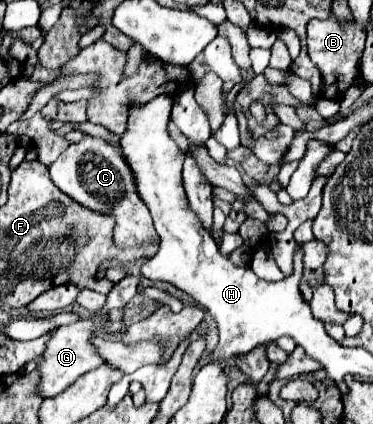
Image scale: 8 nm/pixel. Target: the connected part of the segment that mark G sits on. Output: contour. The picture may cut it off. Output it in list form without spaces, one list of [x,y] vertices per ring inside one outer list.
[[[76,321],[72,325],[56,329],[50,339],[46,341],[46,349],[42,353],[42,363],[38,365],[40,375],[40,389],[38,395],[42,399],[50,399],[54,395],[60,395],[64,389],[68,389],[80,375],[96,369],[102,365],[102,359],[96,355],[94,347],[90,345],[90,339],[98,333],[98,323],[94,321]]]

